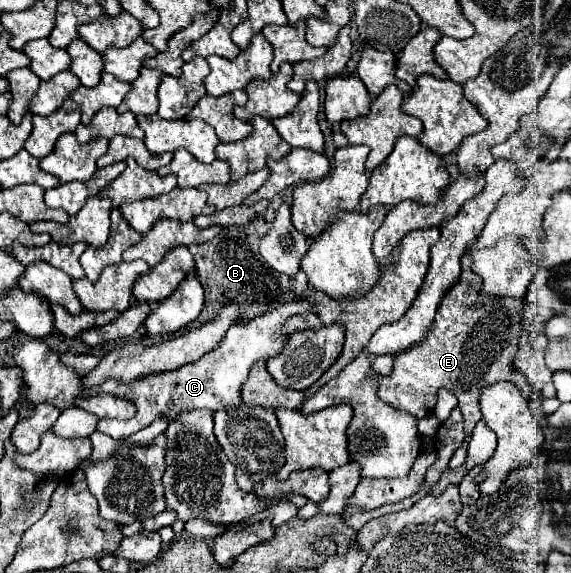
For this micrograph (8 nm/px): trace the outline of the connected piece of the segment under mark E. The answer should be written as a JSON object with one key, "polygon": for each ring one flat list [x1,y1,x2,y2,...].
{"polygon":[[462,256,462,274,458,282,442,296,438,312,434,316,432,326,422,342,416,346,402,350,394,356,394,366,388,376,378,378,378,396,394,408,410,412,414,418,424,418,432,412,436,402,438,388,448,388,456,394,460,402,460,410,464,414,464,446,456,450,450,460,450,468,460,468,466,460,466,448,472,436,476,422,482,418,478,408,480,390,488,384,496,384,500,380,510,380,524,392,524,398,530,396,532,388,528,378,514,368,514,354,518,350,520,336,520,316,524,312,522,300,512,298,488,298,486,302,478,302,478,290,482,280,470,268,472,256]]}

